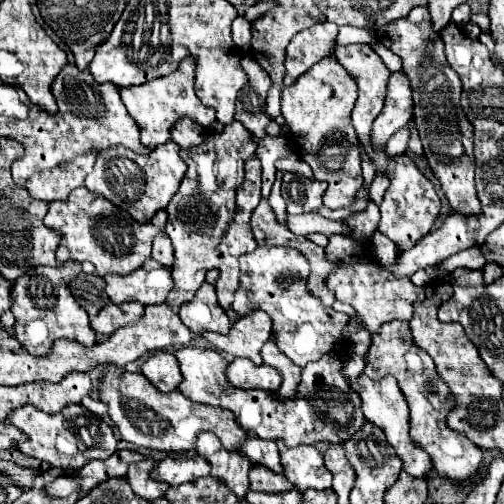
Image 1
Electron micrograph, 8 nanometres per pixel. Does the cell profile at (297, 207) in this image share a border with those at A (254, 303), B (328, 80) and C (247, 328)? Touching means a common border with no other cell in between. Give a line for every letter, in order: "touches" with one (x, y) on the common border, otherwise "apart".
A: apart
B: touches (326, 188)
C: apart

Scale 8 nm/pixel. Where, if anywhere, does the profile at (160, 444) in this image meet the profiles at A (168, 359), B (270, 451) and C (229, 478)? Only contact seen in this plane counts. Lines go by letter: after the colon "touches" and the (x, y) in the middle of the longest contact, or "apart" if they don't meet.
A: touches (155, 387)
B: touches (243, 442)
C: touches (218, 439)

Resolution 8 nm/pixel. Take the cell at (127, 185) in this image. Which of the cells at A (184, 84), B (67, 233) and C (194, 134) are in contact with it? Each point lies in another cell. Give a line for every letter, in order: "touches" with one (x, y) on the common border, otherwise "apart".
A: touches (161, 143)
B: touches (120, 208)
C: touches (176, 143)

